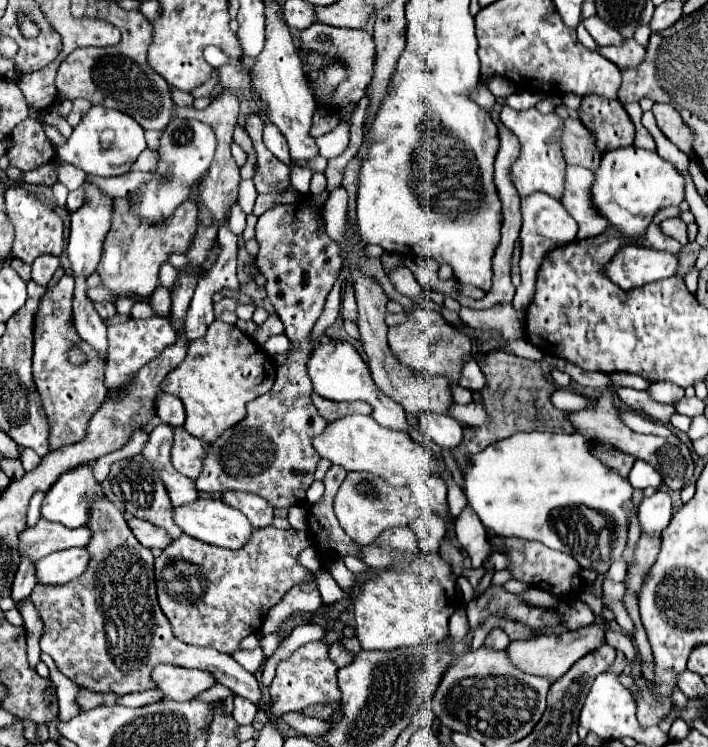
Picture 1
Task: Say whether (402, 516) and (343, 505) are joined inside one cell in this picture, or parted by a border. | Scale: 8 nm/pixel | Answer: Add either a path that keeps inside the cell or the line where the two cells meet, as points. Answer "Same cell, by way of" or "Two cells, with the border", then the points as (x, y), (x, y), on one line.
Same cell, by way of (343, 501)

